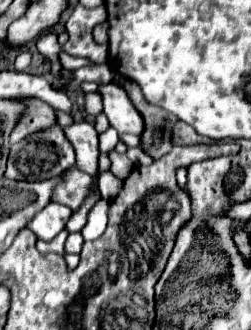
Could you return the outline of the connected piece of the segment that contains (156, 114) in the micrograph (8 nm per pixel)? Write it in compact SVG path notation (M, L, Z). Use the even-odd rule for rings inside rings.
M122 80L120 86L126 90L128 98L134 102L134 108L142 112L144 130L140 134L140 148L152 156L152 160L162 158L172 150L172 128L178 122L178 118L158 106L150 106L142 94L136 82Z

